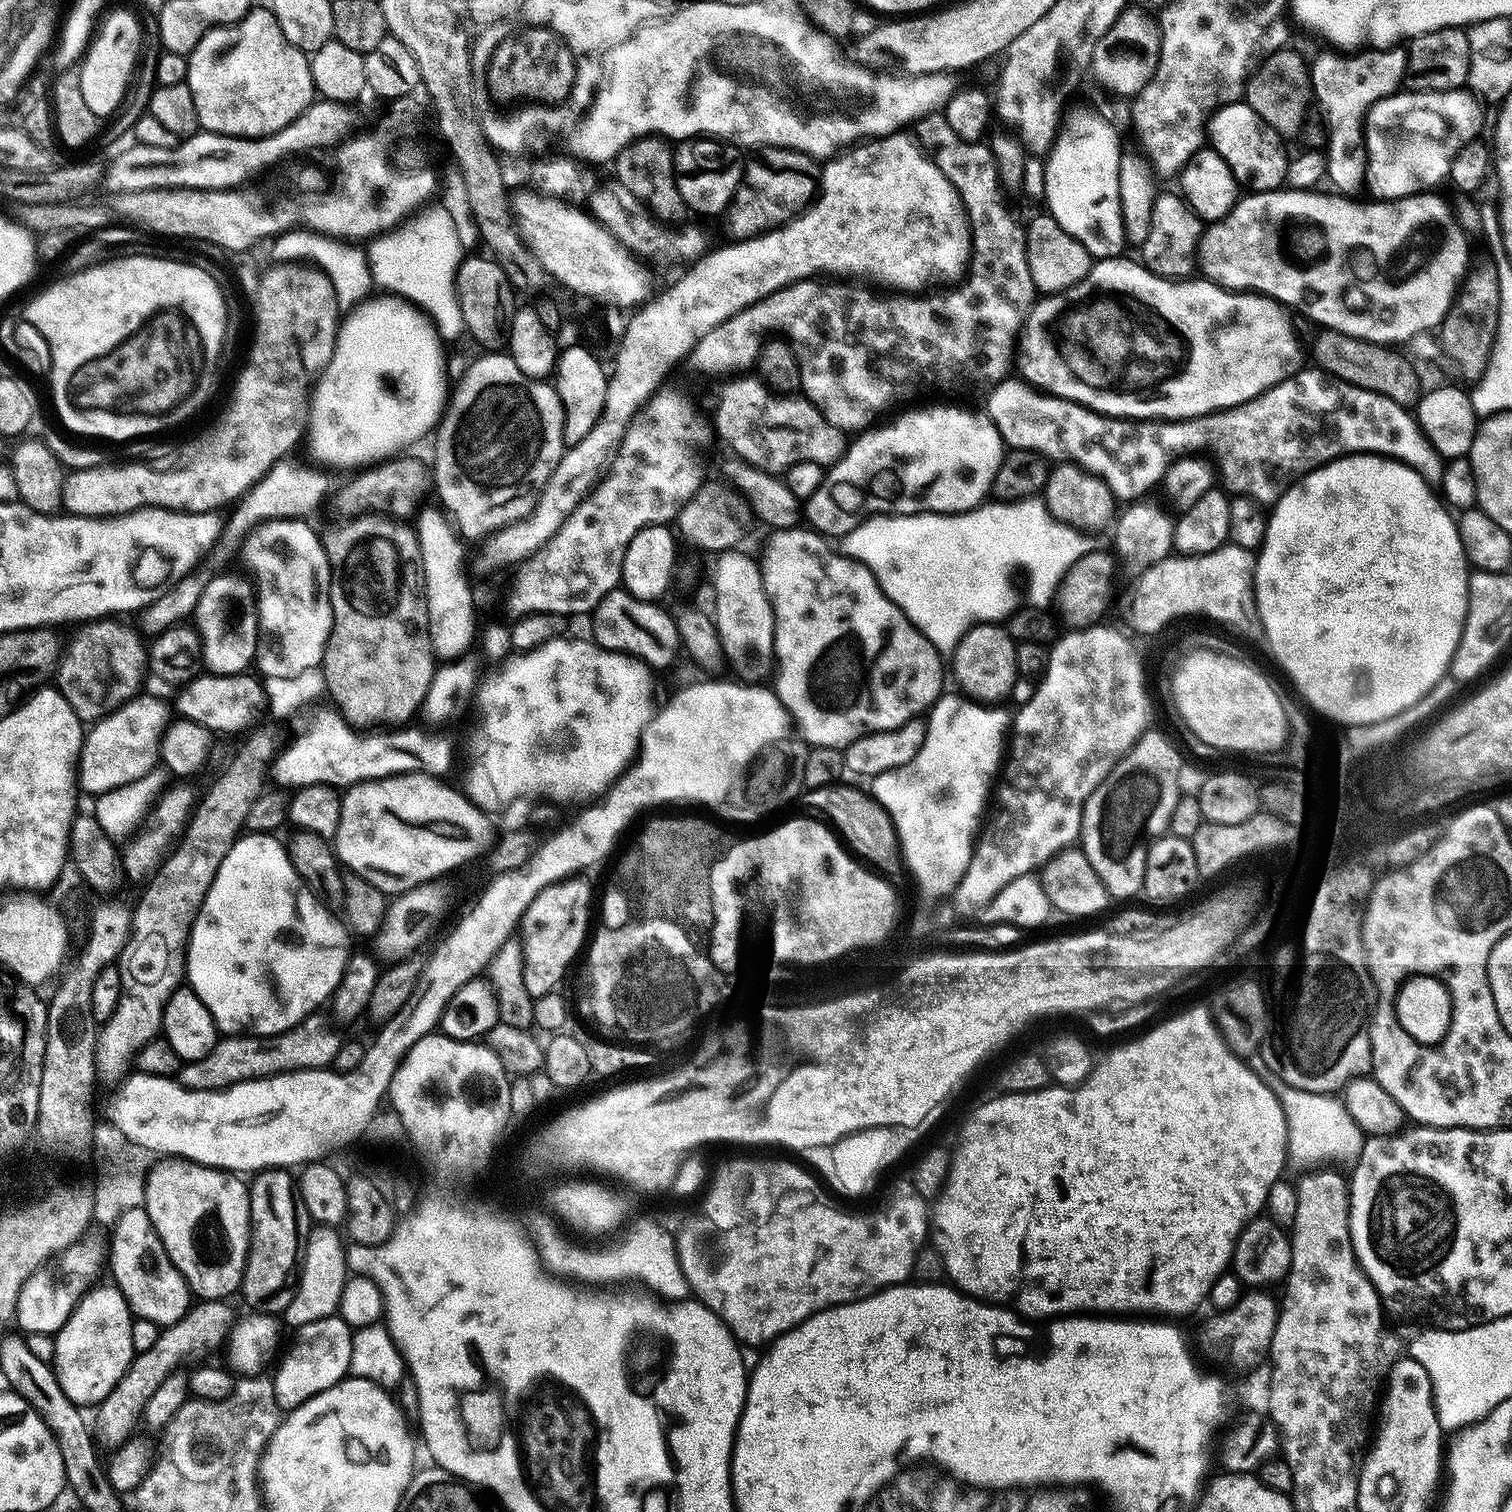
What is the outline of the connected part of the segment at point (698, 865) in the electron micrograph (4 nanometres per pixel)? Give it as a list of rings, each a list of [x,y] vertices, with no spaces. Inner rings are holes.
[[[660,816],[652,820],[636,836],[636,841],[625,850],[616,864],[616,870],[604,888],[604,901],[600,904],[600,924],[605,926],[644,926],[644,924],[710,924],[710,942],[716,944],[716,892],[712,892],[712,876],[716,876],[716,868],[724,864],[728,852],[736,852],[740,844],[752,844],[752,840],[764,840],[764,830],[749,830],[744,826],[723,828],[712,820],[703,820],[700,816]]]

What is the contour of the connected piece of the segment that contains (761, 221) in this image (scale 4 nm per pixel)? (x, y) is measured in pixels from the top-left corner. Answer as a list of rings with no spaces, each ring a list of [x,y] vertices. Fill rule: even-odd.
[[[768,148],[763,156],[764,160],[749,159],[745,163],[744,183],[728,206],[726,219],[733,241],[761,236],[763,232],[770,232],[789,220],[795,220],[817,195],[822,168],[813,157],[793,148]]]

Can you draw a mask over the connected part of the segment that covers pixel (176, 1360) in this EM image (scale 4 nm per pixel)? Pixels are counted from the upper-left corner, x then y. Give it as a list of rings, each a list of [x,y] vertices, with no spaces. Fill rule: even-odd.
[[[200,1300],[193,1303],[188,1313],[178,1318],[178,1322],[159,1329],[157,1341],[150,1350],[142,1350],[133,1355],[126,1374],[122,1374],[114,1390],[110,1390],[110,1394],[106,1394],[106,1398],[98,1405],[100,1413],[96,1416],[96,1424],[94,1420],[94,1428],[101,1445],[119,1446],[133,1435],[132,1430],[138,1424],[145,1404],[169,1375],[184,1366],[180,1364],[194,1359],[195,1356],[216,1352],[219,1348],[221,1351],[227,1345],[233,1325],[238,1320],[238,1314],[230,1305],[231,1303],[223,1300]]]

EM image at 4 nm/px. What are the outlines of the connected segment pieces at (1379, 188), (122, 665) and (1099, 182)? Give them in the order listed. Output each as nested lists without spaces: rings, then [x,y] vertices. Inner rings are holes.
[[[1411,90],[1397,91],[1396,95],[1388,96],[1385,100],[1380,100],[1377,104],[1373,104],[1368,111],[1368,119],[1364,122],[1364,130],[1362,133],[1362,147],[1366,153],[1366,167],[1364,170],[1364,184],[1373,192],[1373,197],[1379,198],[1381,201],[1401,200],[1404,196],[1415,196],[1417,192],[1426,192],[1435,189],[1435,184],[1440,184],[1449,179],[1451,164],[1455,160],[1465,144],[1475,141],[1480,136],[1480,127],[1484,124],[1484,112],[1480,109],[1481,101],[1477,99],[1471,91],[1457,90],[1445,92],[1418,92]]]
[[[101,618],[81,623],[76,637],[68,644],[68,653],[59,657],[54,672],[55,687],[70,702],[81,722],[95,722],[109,716],[141,691],[148,654],[145,645],[140,645],[141,633],[120,620],[123,619]]]
[[[1084,112],[1081,116],[1067,117],[1066,123],[1059,129],[1055,144],[1052,145],[1044,160],[1045,194],[1043,203],[1048,203],[1047,215],[1052,216],[1094,258],[1110,260],[1121,255],[1126,247],[1123,228],[1122,206],[1119,202],[1119,164],[1122,155],[1120,136],[1112,124],[1107,124],[1100,116],[1091,116]]]

